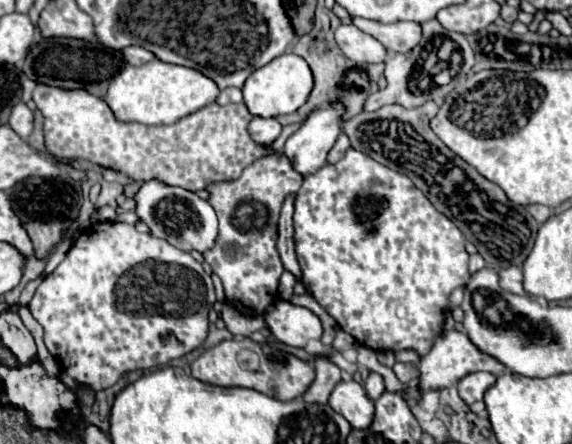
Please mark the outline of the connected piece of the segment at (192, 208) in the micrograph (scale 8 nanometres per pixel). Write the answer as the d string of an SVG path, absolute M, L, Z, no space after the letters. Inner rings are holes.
M146 181L136 199L136 213L140 219L150 227L152 235L166 239L178 249L190 251L204 251L210 249L216 241L216 213L212 213L212 207L206 199L200 199L196 193L180 189L180 187L168 187L160 185L160 181Z

